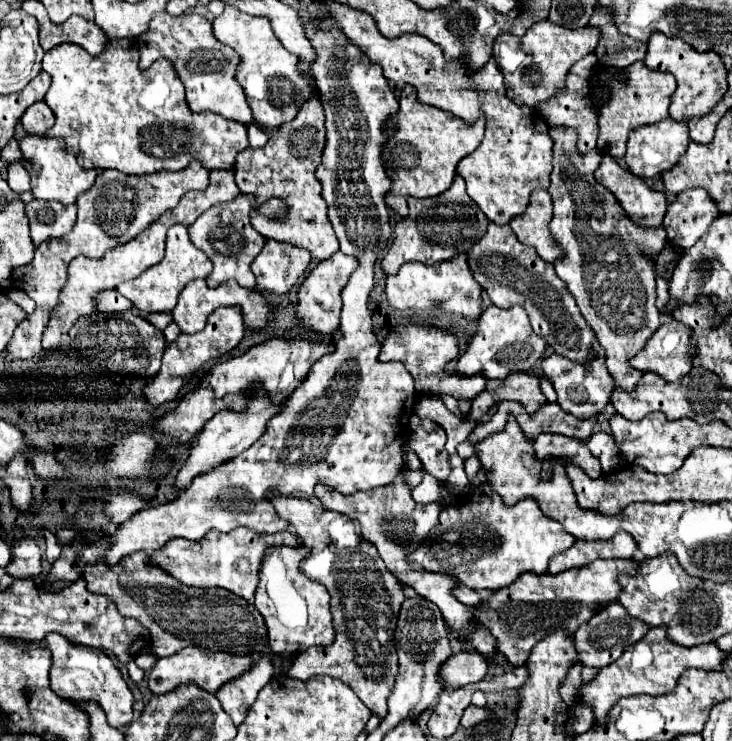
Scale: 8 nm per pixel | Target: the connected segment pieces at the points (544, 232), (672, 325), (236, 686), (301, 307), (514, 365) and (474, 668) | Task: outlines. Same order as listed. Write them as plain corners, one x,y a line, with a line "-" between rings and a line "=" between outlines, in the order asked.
540,189
532,193
530,205
526,207
524,215
512,219
510,227
520,243
532,245
544,261
554,263
556,259
564,257
564,251
550,235
548,229
550,221
552,221
552,197
546,189
=
668,319
650,337
646,347
630,359
638,371
652,371
666,381
680,381
692,369
696,345
692,343
692,329
684,323
=
260,659
260,663
256,661
244,675
222,685
216,691
216,697
220,699
224,711
232,717
234,725
240,725
244,721
248,707
252,707
252,703
256,701
258,691
270,683
272,673
272,665
=
336,251
330,259
320,261
310,275
304,279
300,293
298,293
298,313
300,313
300,323
304,327
314,329
320,335
330,335
338,327
340,319
340,287
346,285
348,277
352,271
358,267
358,259
352,255
344,255
342,251
=
514,305
510,309
490,307
482,313
478,333
472,337
468,349
458,359
458,371
462,375
484,373
488,379
504,381
510,373
530,371
532,367
536,367
536,363
544,357
546,347
548,343
542,339
542,335
536,335
532,331
528,315
520,305
=
458,653
452,655
442,667
440,677
446,681
444,691
456,691
468,683
482,681
488,673
488,659
480,653

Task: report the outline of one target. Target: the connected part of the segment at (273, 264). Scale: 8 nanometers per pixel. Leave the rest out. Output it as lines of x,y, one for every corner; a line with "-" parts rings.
268,239
262,253
252,261
252,273
256,275
258,289
284,295
298,285
300,277
308,269
308,263
308,251

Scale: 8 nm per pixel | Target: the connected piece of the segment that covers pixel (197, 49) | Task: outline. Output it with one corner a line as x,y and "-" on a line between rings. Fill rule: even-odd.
158,11
152,15
148,31
140,37
144,37
144,45
140,47
140,67
150,67
158,57
172,59
180,81
186,85
186,99
192,111
212,111
224,119
240,121
244,125
254,121
244,91
240,83
236,83
240,55
214,37
212,23
204,15
172,17
166,11

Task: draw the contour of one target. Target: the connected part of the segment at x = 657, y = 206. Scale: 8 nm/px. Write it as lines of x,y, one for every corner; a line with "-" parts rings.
602,155
600,167
594,171
596,181
618,199
626,215
642,227
660,227
666,215
668,199
664,193
650,189
644,179
620,167
614,157

